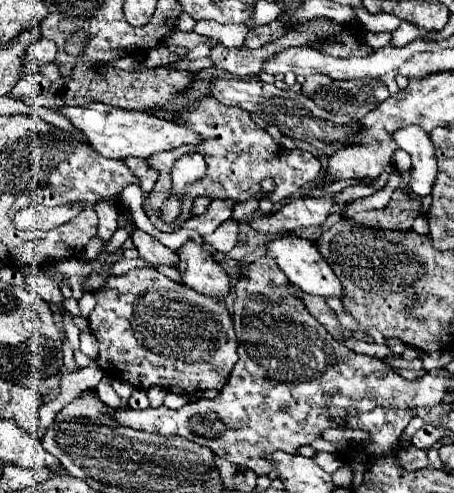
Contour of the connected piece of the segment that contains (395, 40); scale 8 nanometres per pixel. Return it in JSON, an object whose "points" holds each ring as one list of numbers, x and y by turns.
{"points":[[402,22,390,36,390,46,406,46,406,44,410,44,414,38,418,38,418,34,420,34,420,30,414,26,414,24,410,24,410,22]]}

